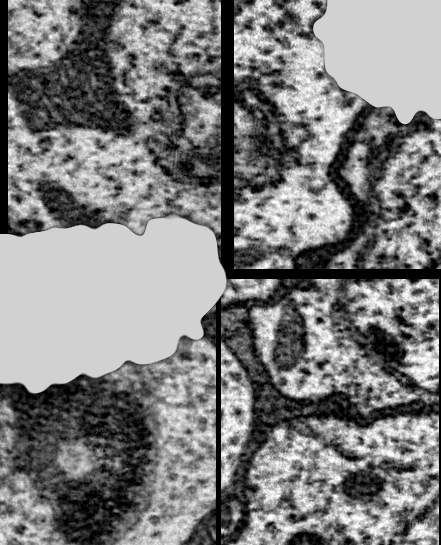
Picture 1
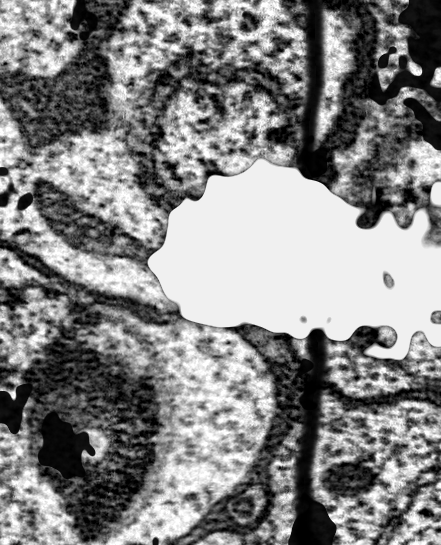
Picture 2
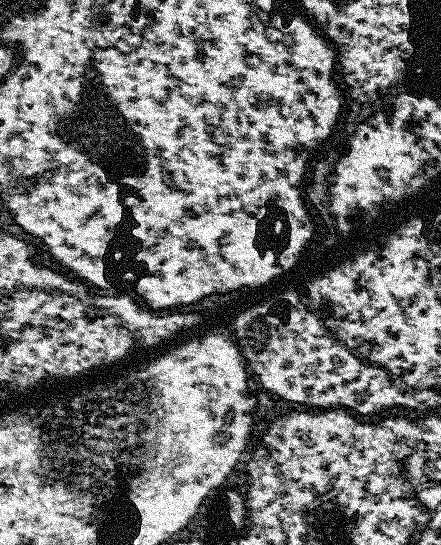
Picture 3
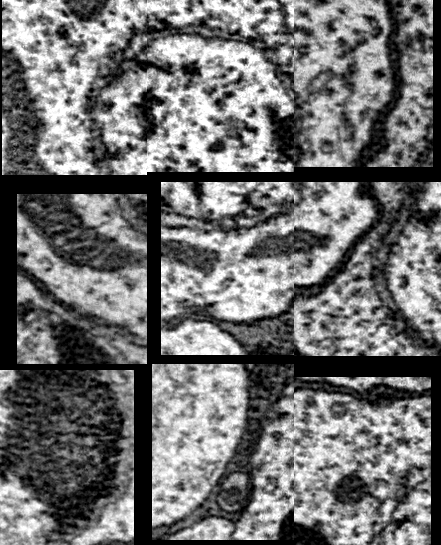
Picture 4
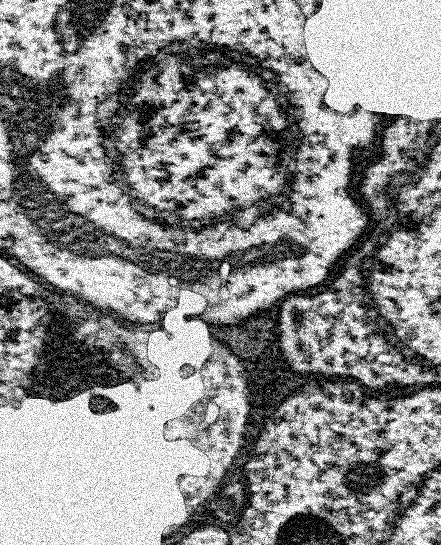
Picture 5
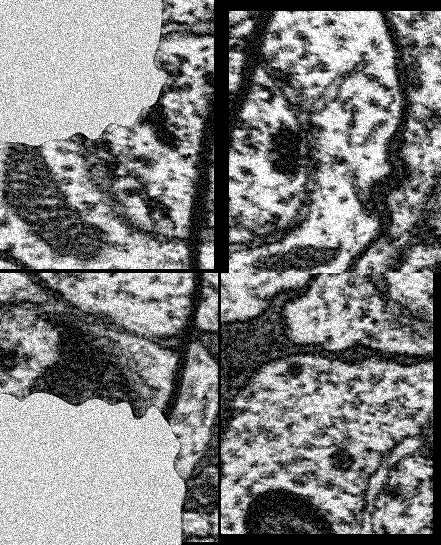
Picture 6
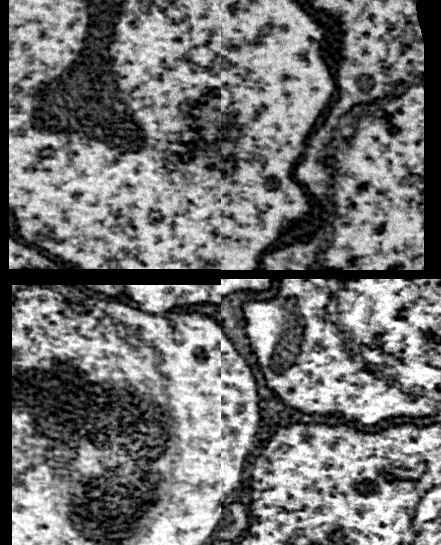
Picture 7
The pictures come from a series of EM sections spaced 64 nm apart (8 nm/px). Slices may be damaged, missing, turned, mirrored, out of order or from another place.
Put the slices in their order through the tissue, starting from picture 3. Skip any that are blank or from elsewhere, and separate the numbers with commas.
3, 7, 1, 2, 5, 4, 6

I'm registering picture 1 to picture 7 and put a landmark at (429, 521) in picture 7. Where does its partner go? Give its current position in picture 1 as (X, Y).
(427, 521)

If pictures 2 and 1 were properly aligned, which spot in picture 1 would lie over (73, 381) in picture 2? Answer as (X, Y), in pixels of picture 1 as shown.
(60, 395)

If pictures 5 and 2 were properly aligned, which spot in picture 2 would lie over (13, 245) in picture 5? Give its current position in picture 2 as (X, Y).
(23, 245)

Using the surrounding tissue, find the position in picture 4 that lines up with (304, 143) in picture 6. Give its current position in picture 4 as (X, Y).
(300, 120)

